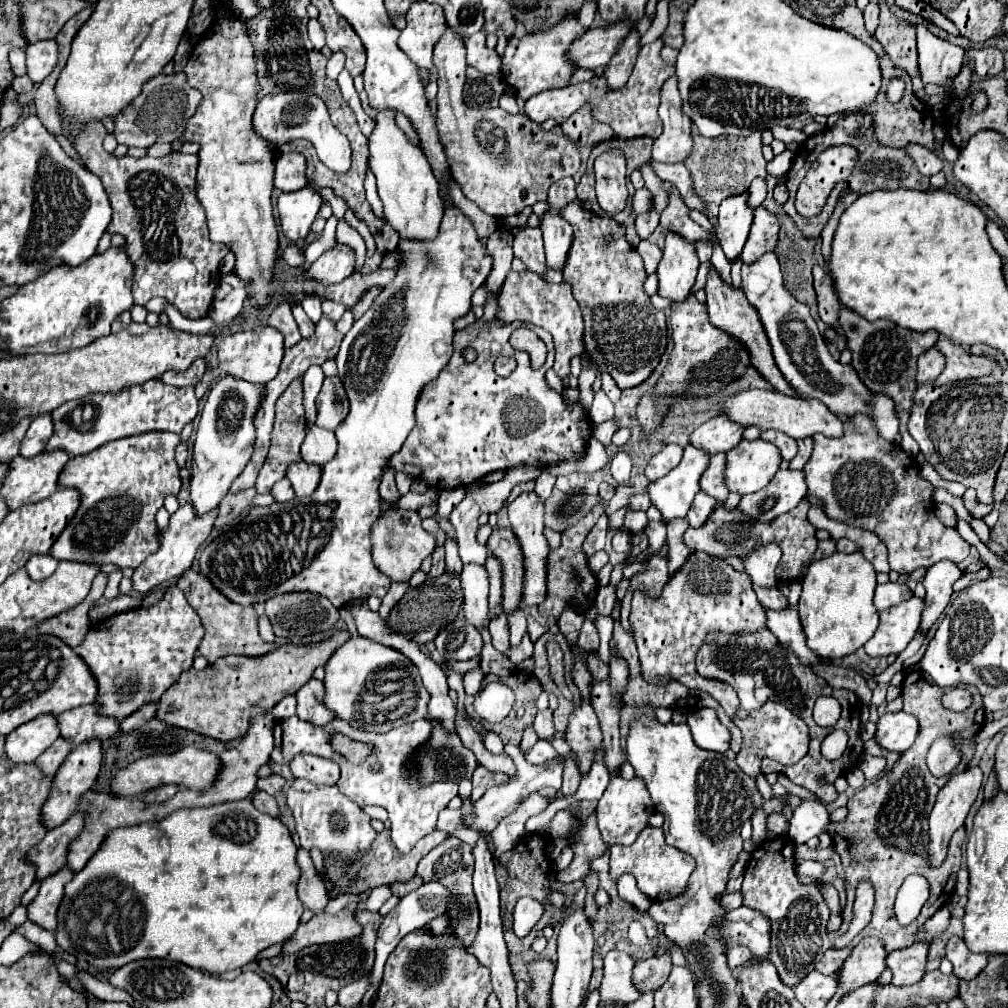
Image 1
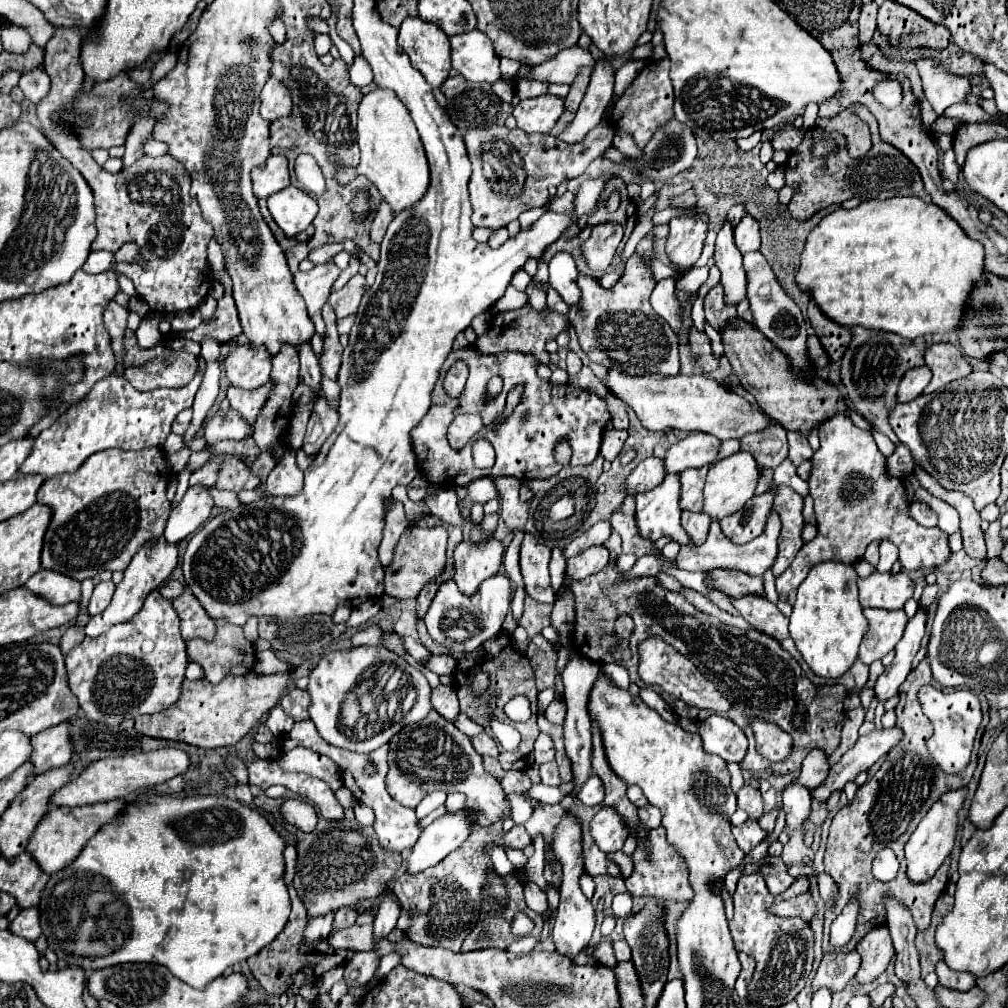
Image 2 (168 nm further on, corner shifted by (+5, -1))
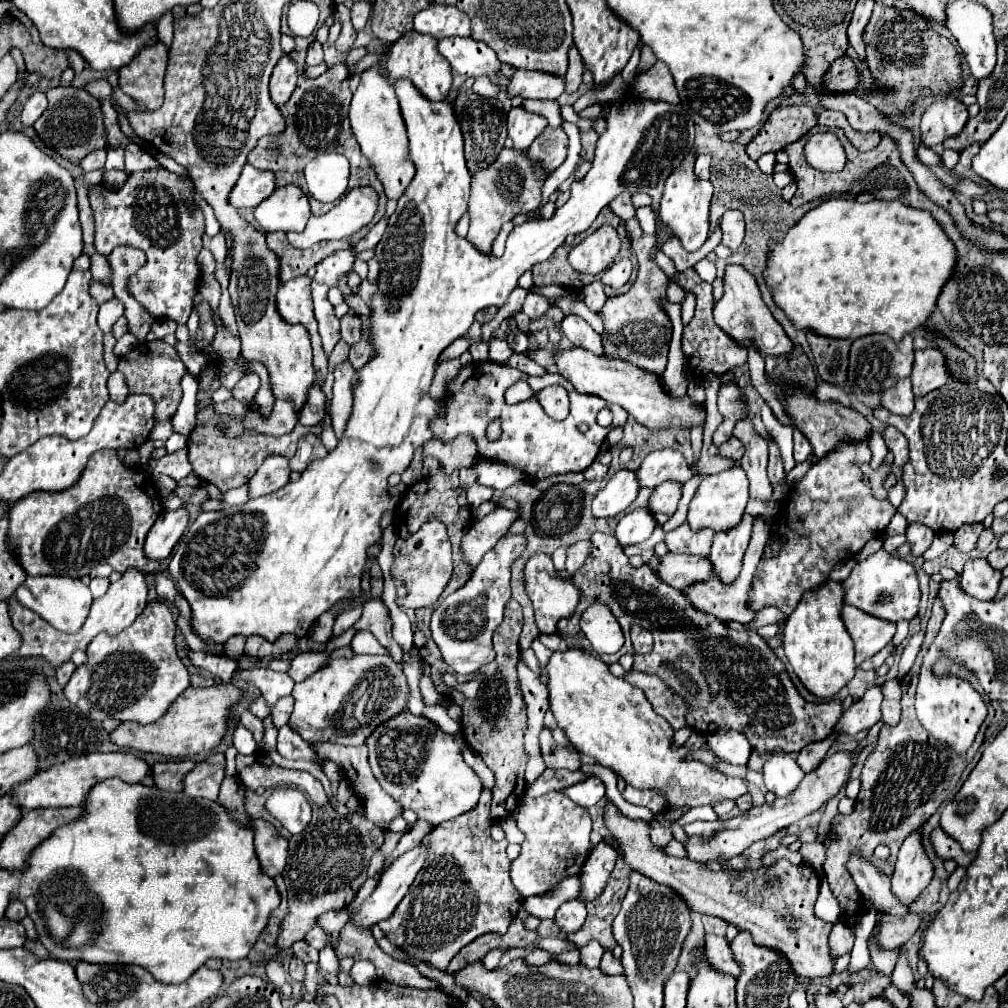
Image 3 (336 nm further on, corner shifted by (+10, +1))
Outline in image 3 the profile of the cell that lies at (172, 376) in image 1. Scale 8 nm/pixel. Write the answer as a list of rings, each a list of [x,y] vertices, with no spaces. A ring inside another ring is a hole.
[[[156,339],[156,341],[146,341],[138,347],[134,347],[130,353],[122,355],[118,361],[118,371],[124,373],[126,383],[130,393],[146,393],[152,395],[152,399],[156,399],[156,419],[168,419],[176,413],[178,403],[182,399],[182,387],[180,387],[180,379],[186,373],[186,367],[176,351],[176,347]]]

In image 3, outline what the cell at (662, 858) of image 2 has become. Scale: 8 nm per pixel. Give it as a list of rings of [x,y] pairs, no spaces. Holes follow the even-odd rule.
[[[664,825],[654,827],[654,829],[650,831],[650,839],[652,839],[652,843],[654,843],[656,847],[666,847],[666,845],[672,841],[672,831],[670,831],[670,827],[664,827]]]

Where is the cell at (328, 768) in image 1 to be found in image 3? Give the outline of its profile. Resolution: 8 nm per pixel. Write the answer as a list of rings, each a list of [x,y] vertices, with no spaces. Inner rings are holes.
[[[284,725],[278,729],[278,753],[284,757],[284,759],[308,759],[308,761],[314,761],[318,765],[322,765],[322,761],[318,759],[318,755],[312,751],[310,743],[304,741],[298,731],[294,731],[290,725]]]

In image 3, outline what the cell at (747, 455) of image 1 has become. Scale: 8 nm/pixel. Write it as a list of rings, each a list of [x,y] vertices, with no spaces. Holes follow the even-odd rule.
[[[734,465],[726,471],[720,471],[716,475],[706,475],[702,479],[688,509],[688,523],[694,531],[702,527],[710,527],[712,531],[732,529],[736,523],[740,523],[746,503],[748,503],[748,477],[740,465]]]

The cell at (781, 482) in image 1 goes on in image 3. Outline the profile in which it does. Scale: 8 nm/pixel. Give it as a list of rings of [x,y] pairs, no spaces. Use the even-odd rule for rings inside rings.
[[[744,513],[742,521],[736,527],[714,533],[710,561],[722,583],[732,583],[740,573],[742,557],[752,535],[752,523],[754,523],[754,515]]]

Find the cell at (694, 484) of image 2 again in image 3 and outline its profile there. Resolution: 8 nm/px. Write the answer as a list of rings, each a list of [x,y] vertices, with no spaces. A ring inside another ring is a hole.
[[[664,481],[654,489],[654,495],[648,503],[650,511],[654,511],[658,525],[666,523],[678,509],[678,501],[682,497],[682,483],[678,481]]]

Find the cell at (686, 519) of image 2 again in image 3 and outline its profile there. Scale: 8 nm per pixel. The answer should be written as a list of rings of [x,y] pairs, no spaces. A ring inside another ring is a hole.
[[[682,523],[674,531],[666,533],[666,545],[670,553],[686,553],[686,555],[704,555],[708,557],[710,545],[712,545],[712,529],[700,529],[692,531],[688,523]]]

